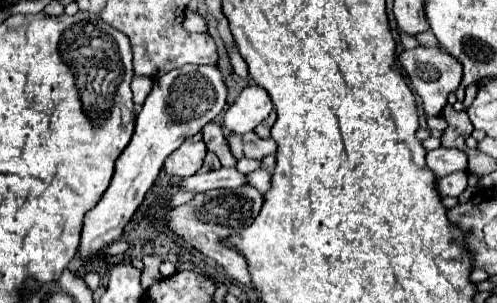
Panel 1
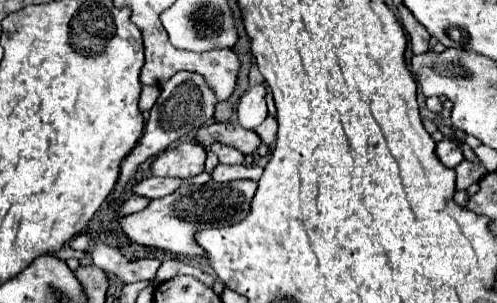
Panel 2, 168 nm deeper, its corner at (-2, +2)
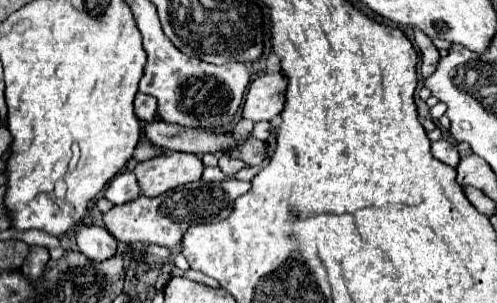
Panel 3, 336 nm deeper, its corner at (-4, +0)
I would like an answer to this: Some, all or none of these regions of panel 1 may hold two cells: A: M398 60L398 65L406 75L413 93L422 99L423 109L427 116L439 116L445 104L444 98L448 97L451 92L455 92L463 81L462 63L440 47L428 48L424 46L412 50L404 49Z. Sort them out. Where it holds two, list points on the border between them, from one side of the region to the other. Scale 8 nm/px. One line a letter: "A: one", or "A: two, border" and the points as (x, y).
A: one

